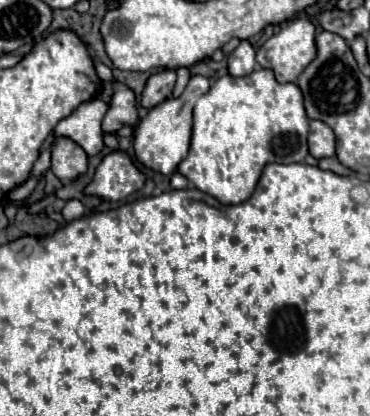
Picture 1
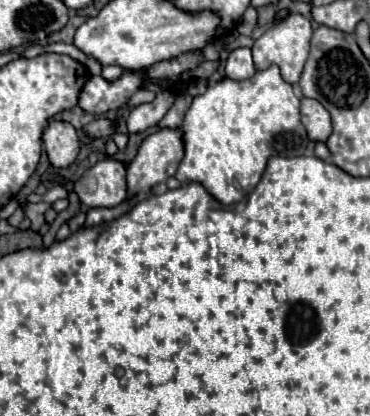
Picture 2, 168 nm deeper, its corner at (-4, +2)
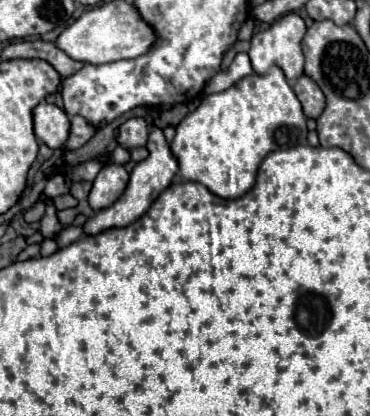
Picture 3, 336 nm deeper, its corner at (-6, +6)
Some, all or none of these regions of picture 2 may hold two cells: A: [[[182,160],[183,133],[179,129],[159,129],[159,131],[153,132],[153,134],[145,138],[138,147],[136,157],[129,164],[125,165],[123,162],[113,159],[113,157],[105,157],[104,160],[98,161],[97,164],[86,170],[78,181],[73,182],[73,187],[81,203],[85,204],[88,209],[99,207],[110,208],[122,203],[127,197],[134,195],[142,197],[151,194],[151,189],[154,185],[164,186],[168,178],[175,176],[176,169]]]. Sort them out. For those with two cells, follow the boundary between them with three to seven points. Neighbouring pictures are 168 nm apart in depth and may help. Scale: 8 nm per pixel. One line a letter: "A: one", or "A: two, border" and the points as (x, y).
A: two, border (126, 165), (126, 181), (128, 196)

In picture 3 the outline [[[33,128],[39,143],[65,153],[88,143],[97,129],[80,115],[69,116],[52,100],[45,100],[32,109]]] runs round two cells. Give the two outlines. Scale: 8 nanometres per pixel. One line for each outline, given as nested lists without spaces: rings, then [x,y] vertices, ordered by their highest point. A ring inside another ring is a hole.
[[[45,100],[32,109],[33,128],[39,143],[47,144],[53,150],[61,149],[70,133],[70,116],[60,109],[52,100]]]
[[[70,116],[70,133],[68,135],[68,140],[61,146],[61,150],[67,153],[84,146],[84,144],[92,139],[96,132],[97,129],[90,126],[88,121],[82,118],[82,116]]]

